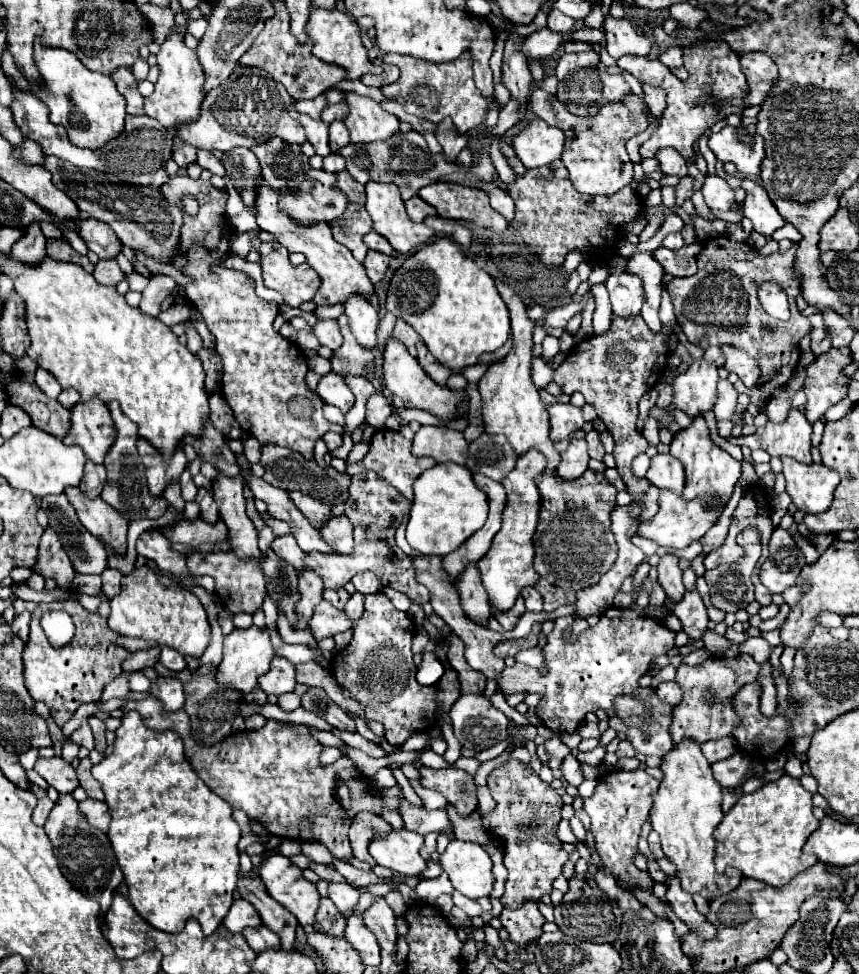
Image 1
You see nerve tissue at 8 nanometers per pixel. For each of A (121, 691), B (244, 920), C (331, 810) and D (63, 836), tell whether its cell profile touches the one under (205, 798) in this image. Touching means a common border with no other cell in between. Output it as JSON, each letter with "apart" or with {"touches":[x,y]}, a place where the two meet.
{"A":"apart","B":{"touches":[228,911]},"C":{"touches":[183,755]},"D":{"touches":[115,856]}}

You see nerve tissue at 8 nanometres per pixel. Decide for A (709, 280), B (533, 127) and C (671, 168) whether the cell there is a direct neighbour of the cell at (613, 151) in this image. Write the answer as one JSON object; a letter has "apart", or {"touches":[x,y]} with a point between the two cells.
{"A":"apart","B":{"touches":[559,129]},"C":"apart"}

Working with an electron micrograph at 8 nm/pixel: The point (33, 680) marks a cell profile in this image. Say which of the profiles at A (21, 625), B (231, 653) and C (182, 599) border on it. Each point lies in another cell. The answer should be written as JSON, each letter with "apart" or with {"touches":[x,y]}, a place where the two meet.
{"A":{"touches":[28,628]},"B":"apart","C":{"touches":[111,628]}}

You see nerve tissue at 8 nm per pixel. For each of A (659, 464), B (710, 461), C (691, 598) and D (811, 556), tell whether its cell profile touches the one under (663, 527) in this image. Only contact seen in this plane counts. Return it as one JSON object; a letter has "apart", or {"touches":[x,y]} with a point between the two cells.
{"A":{"touches":[671,491]},"B":{"touches":[701,502]},"C":"apart","D":"apart"}

